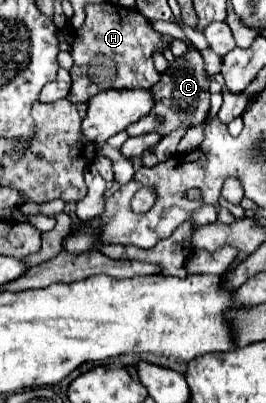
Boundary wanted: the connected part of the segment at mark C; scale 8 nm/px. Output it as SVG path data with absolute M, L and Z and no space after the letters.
M189 50L183 58L177 58L169 64L169 68L161 74L161 80L151 88L155 94L153 110L141 118L139 122L127 128L129 136L143 136L147 132L159 132L161 136L171 134L181 126L199 126L209 114L209 76L203 70L203 58L199 50Z

